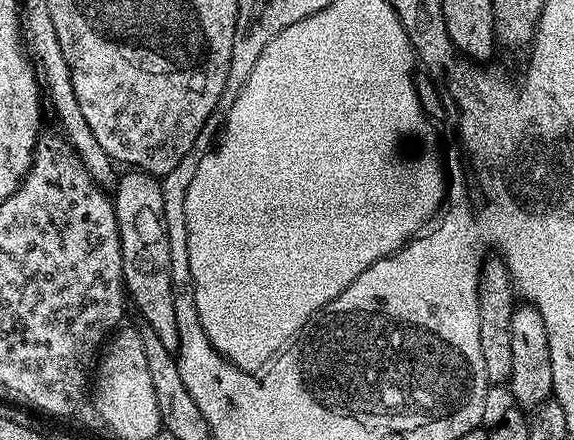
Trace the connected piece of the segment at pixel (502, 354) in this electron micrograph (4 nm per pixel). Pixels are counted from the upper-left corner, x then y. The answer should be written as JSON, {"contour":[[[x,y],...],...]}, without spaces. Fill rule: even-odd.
{"contour":[[[497,255],[491,256],[480,262],[481,274],[475,277],[475,312],[479,319],[479,351],[483,355],[485,380],[504,386],[511,375],[511,315],[515,308],[515,290],[504,260]]]}

